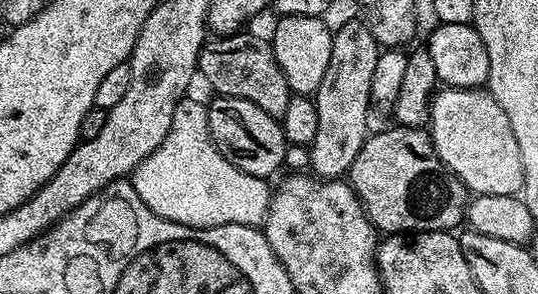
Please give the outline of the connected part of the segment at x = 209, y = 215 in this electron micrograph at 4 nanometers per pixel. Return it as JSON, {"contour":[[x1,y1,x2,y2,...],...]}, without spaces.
{"contour":[[193,96,182,98,180,104,176,104,176,113,172,115,172,128,168,136,164,136,160,148,156,148,152,156,148,156,139,164,132,175,132,181,140,200,144,200,144,204,148,204,148,208,152,208,156,216,164,216,176,224,196,228,208,228,220,224,261,227,266,221,272,193,272,186,269,186,271,183,267,179,248,176,240,172,240,168,224,160,224,156,210,139,207,103,197,102]]}

